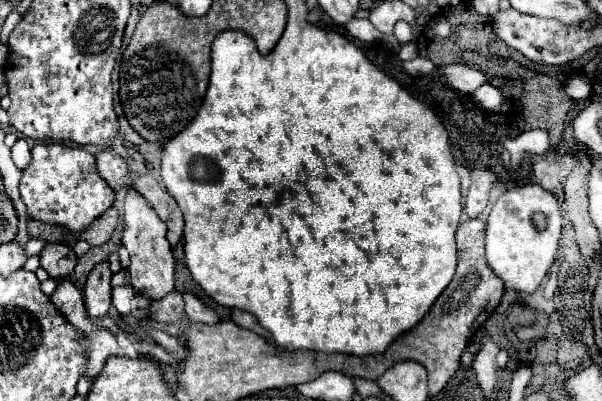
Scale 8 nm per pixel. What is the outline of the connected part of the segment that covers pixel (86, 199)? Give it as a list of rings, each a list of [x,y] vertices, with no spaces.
[[[41,142],[31,148],[31,164],[23,170],[19,194],[31,220],[61,226],[71,236],[85,232],[115,202],[113,188],[97,174],[95,156],[81,146]]]

